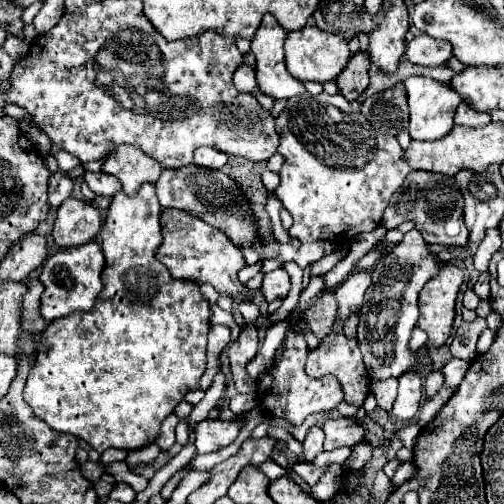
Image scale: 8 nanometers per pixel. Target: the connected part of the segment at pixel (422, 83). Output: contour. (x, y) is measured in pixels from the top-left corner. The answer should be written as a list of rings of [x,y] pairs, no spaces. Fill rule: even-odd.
[[[411,76],[405,82],[407,102],[409,102],[409,134],[413,140],[439,140],[453,128],[455,108],[461,104],[461,96],[451,90],[447,84],[441,84],[433,78]]]

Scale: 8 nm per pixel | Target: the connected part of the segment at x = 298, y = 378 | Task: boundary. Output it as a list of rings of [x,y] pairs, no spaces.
[[[289,328],[285,334],[285,340],[281,344],[283,348],[283,356],[279,362],[275,362],[269,372],[265,376],[259,378],[259,386],[257,386],[257,400],[259,406],[271,414],[271,416],[279,416],[289,420],[293,426],[301,426],[303,420],[309,414],[315,412],[325,412],[325,410],[333,410],[339,402],[343,402],[343,392],[341,392],[341,384],[335,376],[323,376],[319,380],[309,378],[303,370],[307,354],[309,354],[309,346],[305,342],[305,338]]]

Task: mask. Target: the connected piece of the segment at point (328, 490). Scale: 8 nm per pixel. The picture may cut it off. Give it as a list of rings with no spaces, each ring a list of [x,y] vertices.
[[[331,464],[325,468],[325,474],[321,476],[321,480],[309,488],[303,480],[295,480],[309,496],[313,496],[315,500],[323,502],[323,500],[329,500],[333,494],[337,494],[343,486],[343,468],[339,464]]]

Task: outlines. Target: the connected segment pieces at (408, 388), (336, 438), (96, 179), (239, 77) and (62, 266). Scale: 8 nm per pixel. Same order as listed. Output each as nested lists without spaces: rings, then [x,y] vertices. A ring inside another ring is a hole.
[[[407,372],[399,378],[399,394],[393,404],[393,416],[401,422],[409,422],[417,416],[423,402],[423,382],[417,372]]]
[[[333,416],[323,424],[325,432],[325,450],[335,450],[341,446],[355,446],[365,438],[365,428],[359,422],[347,420],[343,416]]]
[[[85,172],[85,182],[99,196],[115,196],[121,190],[121,182],[115,176],[103,172]]]
[[[245,62],[235,72],[235,86],[237,86],[239,92],[253,92],[255,86],[257,86],[255,70],[251,66],[247,66]]]
[[[87,242],[79,248],[59,250],[53,256],[49,256],[39,274],[39,282],[45,286],[45,292],[41,296],[43,320],[51,322],[77,310],[91,310],[97,294],[103,288],[103,280],[101,280],[103,268],[105,268],[105,260],[97,242]]]

